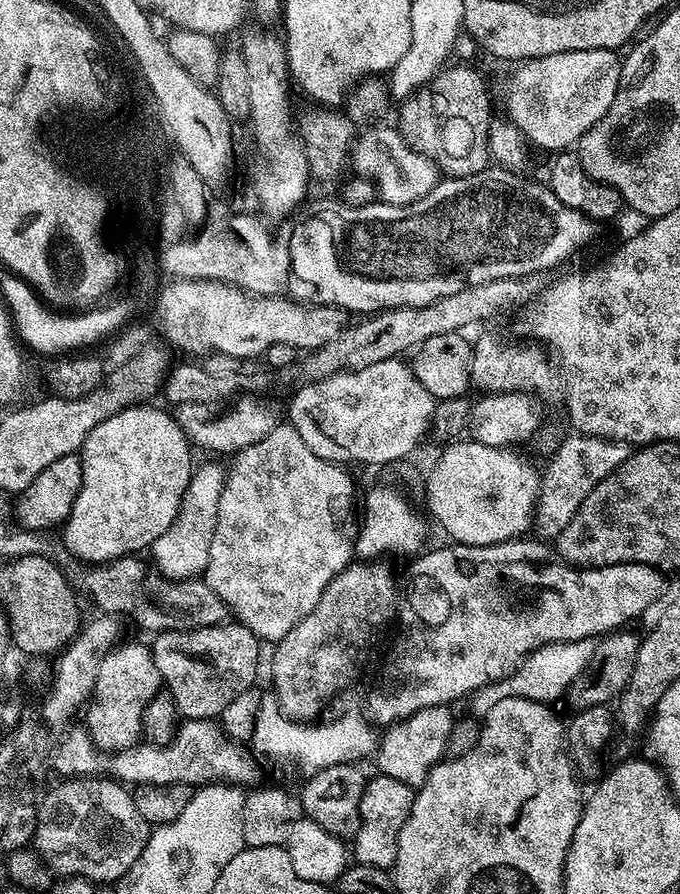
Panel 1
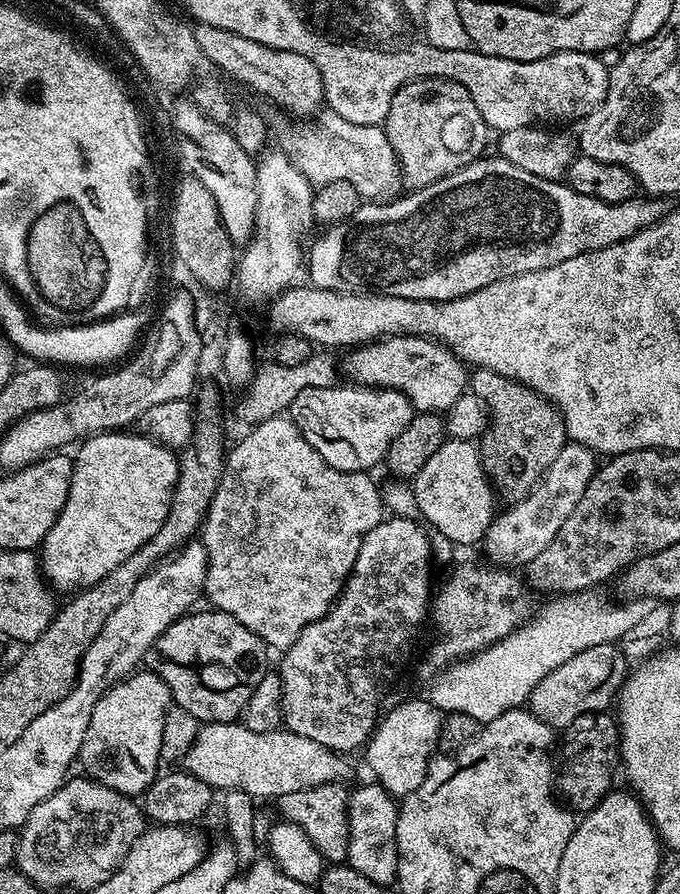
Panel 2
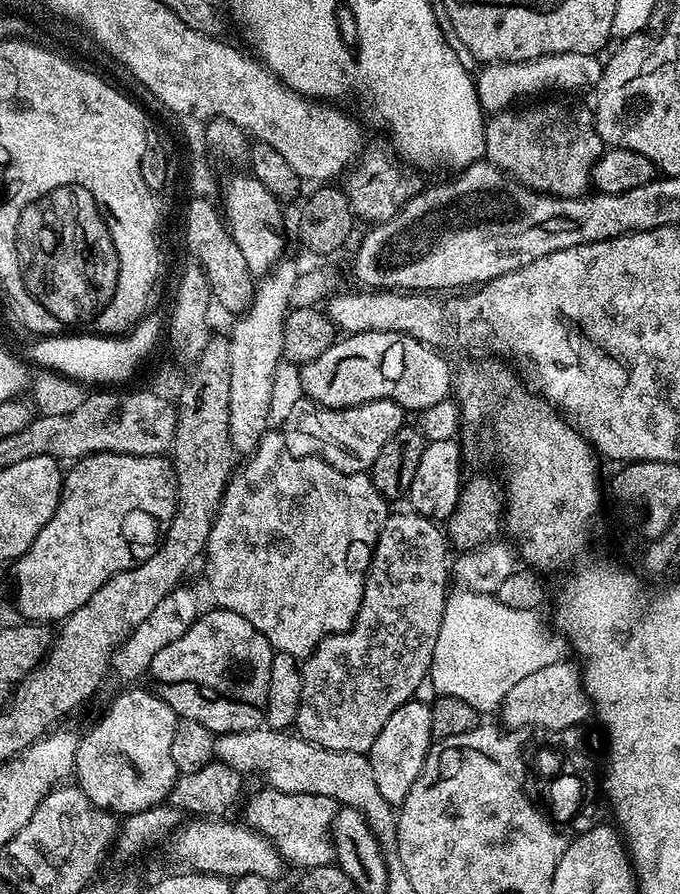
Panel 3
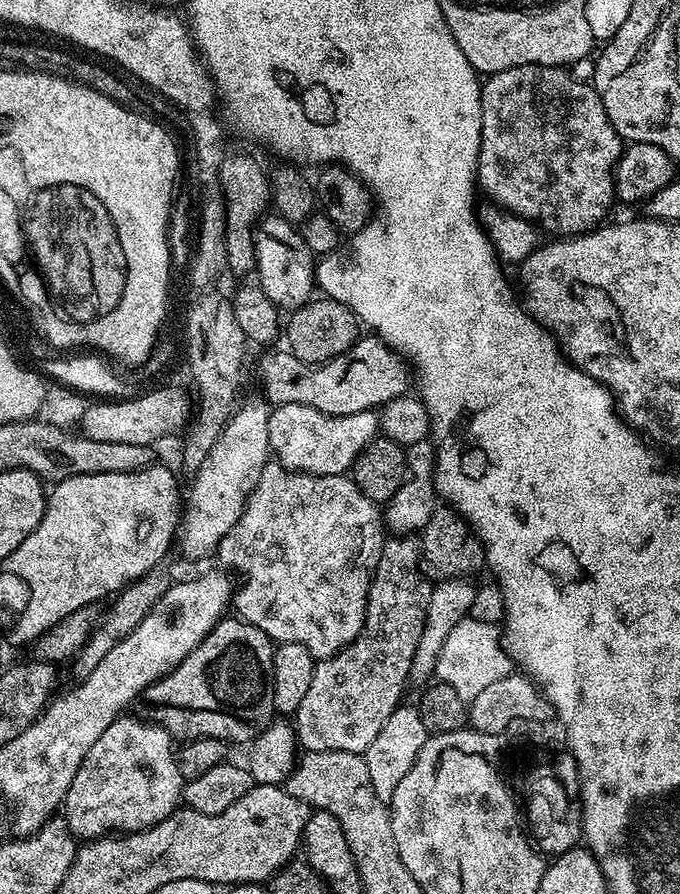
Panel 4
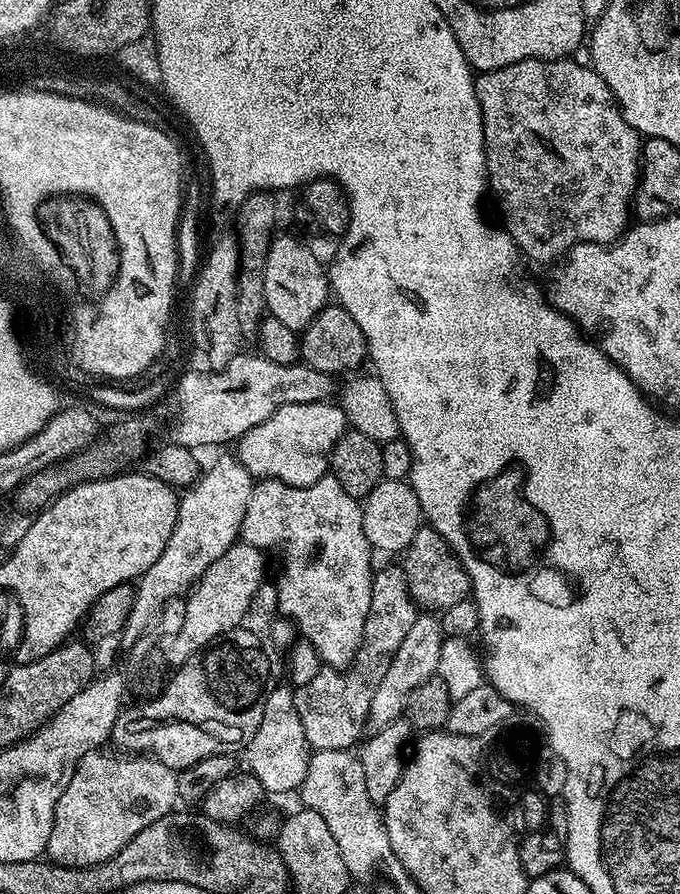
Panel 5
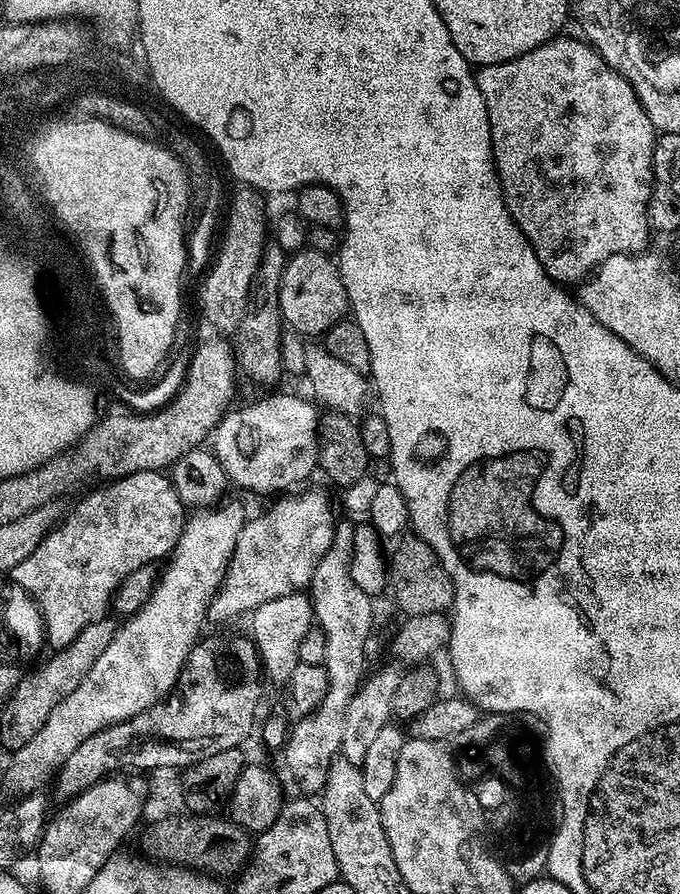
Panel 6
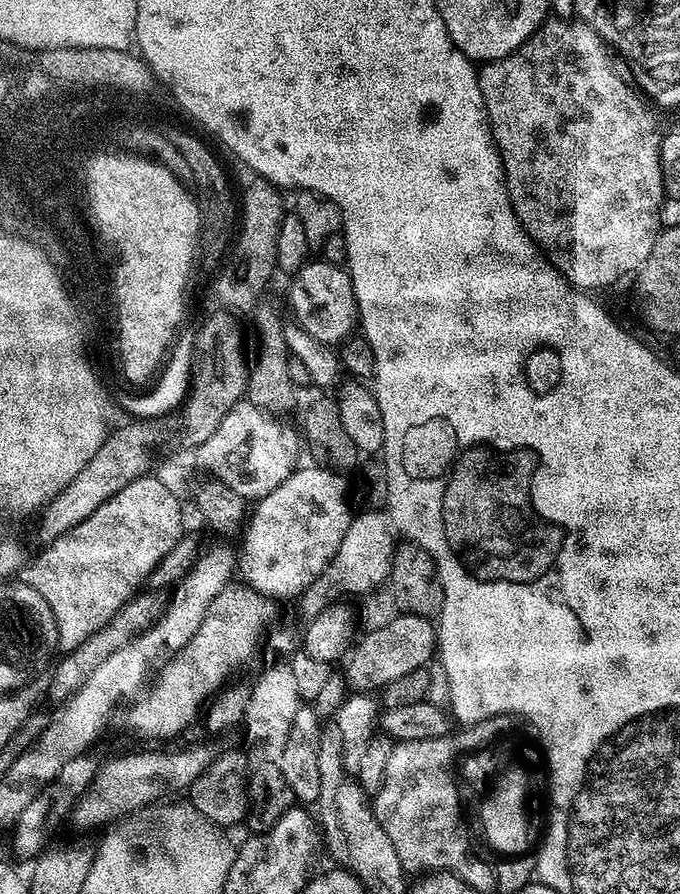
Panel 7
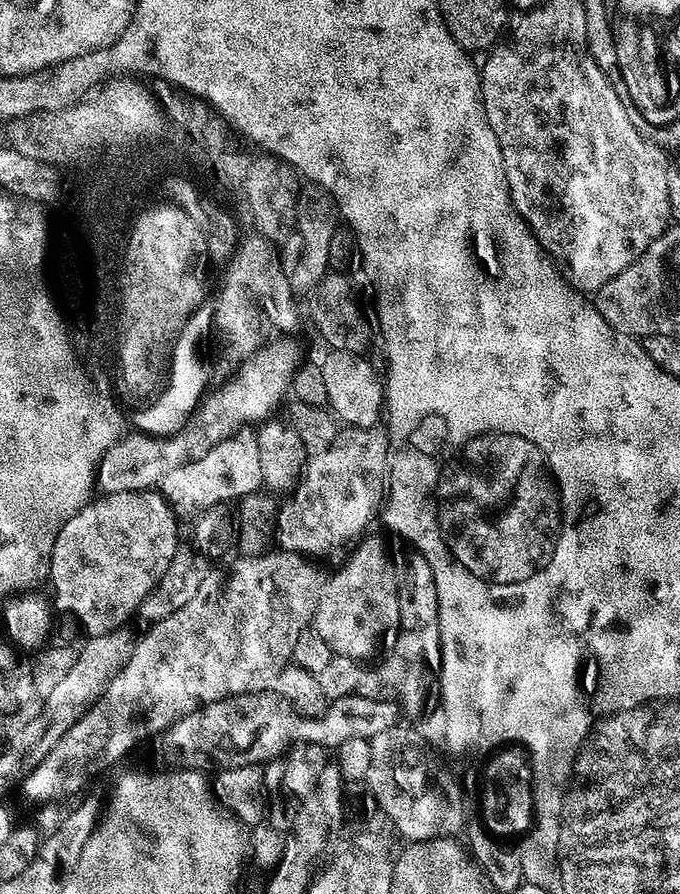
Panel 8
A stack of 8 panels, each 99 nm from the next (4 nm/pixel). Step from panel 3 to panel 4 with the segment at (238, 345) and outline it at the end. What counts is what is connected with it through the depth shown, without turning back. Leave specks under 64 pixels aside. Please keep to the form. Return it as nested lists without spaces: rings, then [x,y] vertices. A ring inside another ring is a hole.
[[[263,399],[241,403],[228,417],[218,442],[210,448],[206,462],[195,471],[192,489],[187,489],[182,504],[182,527],[178,532],[178,548],[188,556],[208,556],[219,549],[222,538],[230,534],[234,522],[242,514],[262,470],[270,463],[268,446],[269,405]]]

